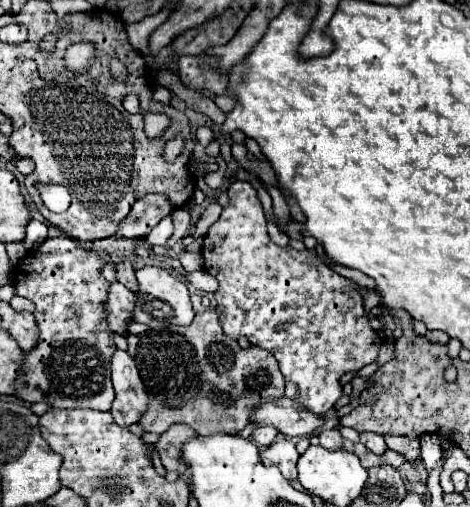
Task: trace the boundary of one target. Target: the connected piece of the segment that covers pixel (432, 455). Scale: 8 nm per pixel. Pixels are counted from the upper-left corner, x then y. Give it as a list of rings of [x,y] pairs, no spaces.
[[[426,435],[426,437],[420,441],[420,447],[422,447],[422,461],[424,461],[424,467],[426,467],[426,471],[430,473],[432,469],[438,467],[440,459],[442,459],[440,437],[436,437],[436,435]]]

